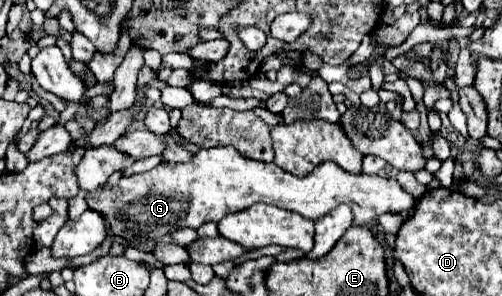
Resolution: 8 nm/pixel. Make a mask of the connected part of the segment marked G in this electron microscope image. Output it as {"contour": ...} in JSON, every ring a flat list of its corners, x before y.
{"contour":[[235,147,201,149,187,163,163,161,151,171,121,177,117,185,105,183,99,191,87,193,89,209,101,213,111,233,131,245,153,245,177,229,199,229,207,221,217,223,225,215,243,211,243,207,259,201,295,211,313,221,345,203,353,209,355,225,369,225,387,211,411,211,411,195,395,179,365,173,353,175,335,163,321,163,299,179,275,163,247,159]]}

